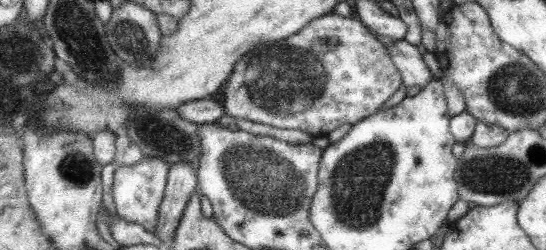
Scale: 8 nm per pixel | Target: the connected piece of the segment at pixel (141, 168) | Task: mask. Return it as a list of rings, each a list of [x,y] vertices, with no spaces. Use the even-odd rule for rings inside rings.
[[[146,156],[135,166],[118,167],[115,172],[113,196],[119,216],[146,226],[151,232],[159,232],[161,209],[166,200],[171,169],[167,159],[155,156]]]

